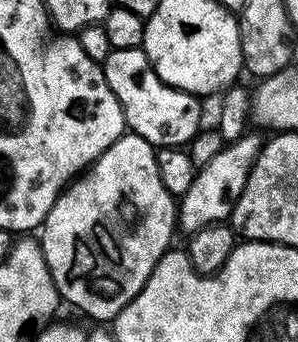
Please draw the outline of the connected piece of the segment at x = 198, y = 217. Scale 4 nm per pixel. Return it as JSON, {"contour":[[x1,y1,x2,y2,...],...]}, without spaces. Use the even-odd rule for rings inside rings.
{"contour":[[246,133,234,143,223,146,206,165,197,168,194,180,180,197,178,203,178,227,193,233,210,224,225,224,234,212,234,203,240,197,248,181,248,173,258,159,263,136]]}

